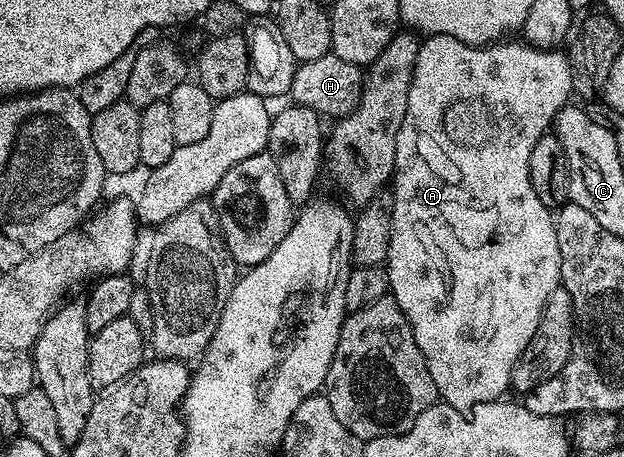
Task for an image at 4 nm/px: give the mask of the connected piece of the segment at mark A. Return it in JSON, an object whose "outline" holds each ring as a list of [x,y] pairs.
{"outline":[[[561,52],[555,57],[555,69],[531,69],[525,79],[523,75],[515,75],[517,79],[509,79],[513,75],[501,75],[499,81],[491,81],[491,71],[487,67],[489,65],[479,69],[479,81],[445,83],[445,99],[409,99],[406,103],[405,119],[395,140],[395,206],[391,216],[389,255],[385,262],[390,296],[395,298],[397,307],[401,307],[413,331],[413,339],[417,339],[417,347],[421,347],[421,355],[429,367],[436,394],[454,409],[464,411],[486,401],[498,401],[506,394],[503,392],[511,389],[513,367],[517,359],[521,359],[525,347],[529,347],[529,339],[537,335],[537,323],[541,323],[541,311],[545,311],[549,295],[553,295],[553,291],[561,285],[561,251],[557,247],[555,219],[552,210],[547,209],[533,191],[529,179],[529,155],[533,155],[537,139],[543,137],[552,126],[556,114],[568,104],[572,96],[570,58]]]}

